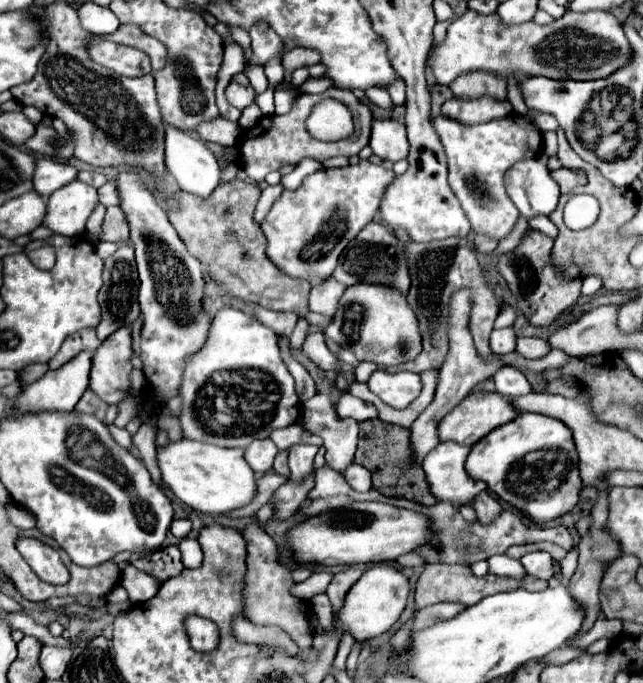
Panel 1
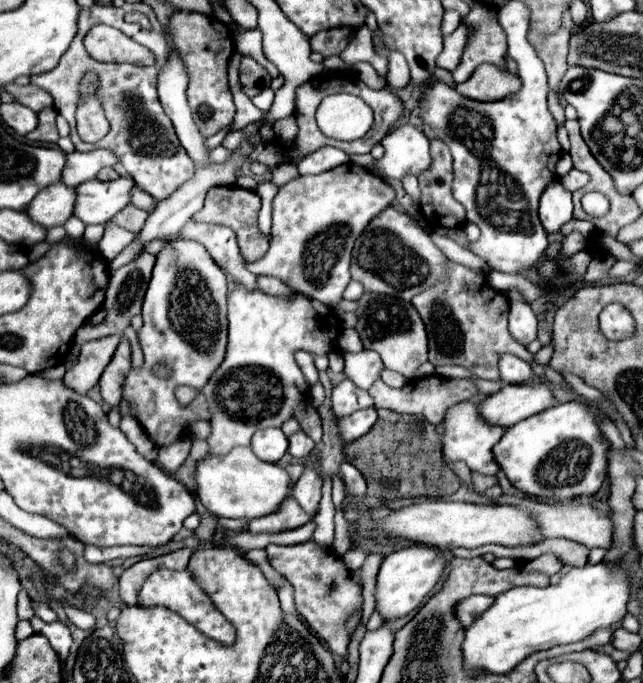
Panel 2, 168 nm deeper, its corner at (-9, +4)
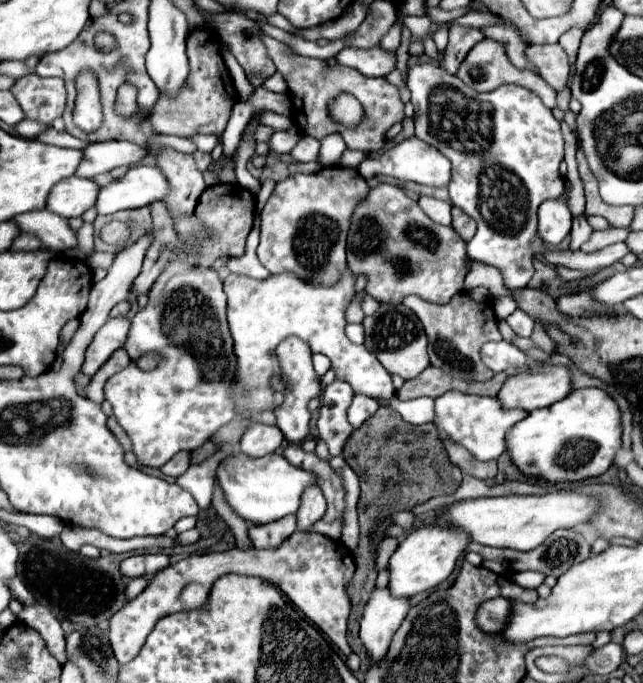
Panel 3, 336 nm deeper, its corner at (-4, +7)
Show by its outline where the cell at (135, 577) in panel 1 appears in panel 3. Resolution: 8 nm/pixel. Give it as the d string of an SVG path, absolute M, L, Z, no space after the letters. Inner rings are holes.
M295 531L281 547L277 549L231 549L225 553L207 553L207 555L193 555L175 565L159 571L147 589L129 601L123 609L119 609L109 621L109 641L115 659L119 665L127 665L133 661L143 647L147 635L155 627L155 623L181 609L197 609L207 601L211 585L227 573L259 577L267 583L279 587L304 615L319 630L327 635L329 641L337 645L343 655L353 653L345 631L347 631L347 617L351 611L349 595L345 593L345 585L351 581L355 571L353 553L341 543L333 541L321 533L303 533Z

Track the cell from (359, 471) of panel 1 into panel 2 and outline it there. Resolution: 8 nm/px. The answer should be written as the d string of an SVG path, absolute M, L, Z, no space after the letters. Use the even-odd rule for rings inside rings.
M342 462L340 466L340 472L342 472L342 478L344 478L344 484L346 484L346 492L348 496L360 496L360 494L366 494L366 480L362 476L362 472L358 468L354 468L352 464L348 462Z

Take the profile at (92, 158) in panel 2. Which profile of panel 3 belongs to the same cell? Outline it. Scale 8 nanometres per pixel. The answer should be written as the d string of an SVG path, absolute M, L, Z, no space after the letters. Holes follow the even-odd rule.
M103 141L83 149L85 157L75 175L91 179L99 173L109 173L115 167L129 167L149 155L149 151L131 141Z

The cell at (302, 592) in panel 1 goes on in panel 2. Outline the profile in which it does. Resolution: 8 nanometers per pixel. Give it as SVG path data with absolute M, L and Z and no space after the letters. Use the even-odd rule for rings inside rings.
M351 549L346 554L344 554L341 559L346 568L350 572L353 572L363 565L366 557L367 554L365 552Z

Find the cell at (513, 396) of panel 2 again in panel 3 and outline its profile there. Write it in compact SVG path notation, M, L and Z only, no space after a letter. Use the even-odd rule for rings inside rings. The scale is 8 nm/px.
M539 365L517 373L505 381L499 391L499 401L507 409L539 409L549 407L571 393L571 371L561 365Z

